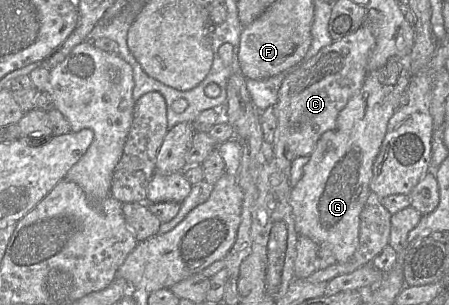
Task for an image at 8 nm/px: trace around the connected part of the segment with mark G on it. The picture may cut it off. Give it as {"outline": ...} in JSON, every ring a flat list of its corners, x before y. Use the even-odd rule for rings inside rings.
{"outline":[[410,55,394,56,385,66,368,73,361,89,340,111,334,128,321,135,303,168,300,181,290,192,290,205,298,235,308,237,318,245,328,244,337,263,348,262,358,247,360,214,371,193,369,184,373,163,385,137,388,122,402,104,412,77]]}

